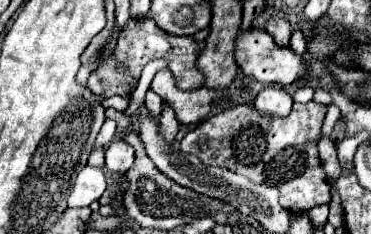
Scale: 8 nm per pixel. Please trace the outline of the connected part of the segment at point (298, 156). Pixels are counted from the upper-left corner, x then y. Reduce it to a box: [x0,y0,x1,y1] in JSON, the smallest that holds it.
[181,102,329,212]

